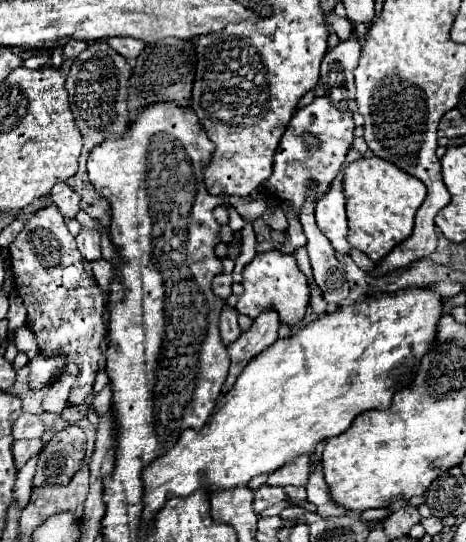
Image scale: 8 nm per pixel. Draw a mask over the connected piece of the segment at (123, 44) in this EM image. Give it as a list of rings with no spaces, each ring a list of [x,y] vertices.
[[[107,38],[107,44],[127,60],[137,58],[145,48],[145,44],[135,38]]]

